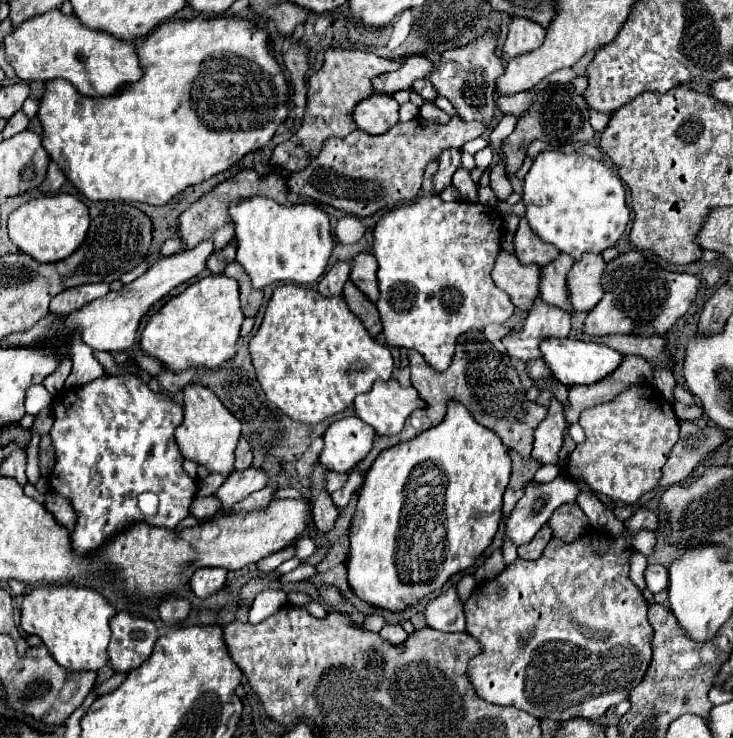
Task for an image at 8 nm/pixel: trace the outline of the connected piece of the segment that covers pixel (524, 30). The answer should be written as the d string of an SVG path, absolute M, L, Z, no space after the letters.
M512 18L510 32L504 42L504 54L510 58L516 58L520 54L532 52L540 48L544 38L546 38L546 30L540 24L528 18Z

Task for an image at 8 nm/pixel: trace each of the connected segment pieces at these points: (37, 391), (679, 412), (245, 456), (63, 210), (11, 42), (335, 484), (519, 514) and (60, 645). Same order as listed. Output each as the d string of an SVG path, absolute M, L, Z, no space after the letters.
M42 384L28 388L28 392L26 392L26 412L28 414L38 416L44 408L48 408L50 402L52 402L52 396Z
M692 404L692 406L680 406L676 408L676 416L682 420L682 418L700 418L704 414L704 410L698 406L698 404Z
M240 438L238 448L236 448L236 464L234 464L234 468L236 468L236 470L246 470L250 464L252 464L250 444L248 444L244 438Z
M56 194L56 196L42 196L22 204L18 210L10 214L8 220L8 234L12 242L40 262L58 262L68 258L76 248L82 244L90 226L88 206L72 196L72 194Z
M60 10L44 12L40 16L34 16L32 20L26 20L24 24L16 26L14 32L10 36L6 36L4 46L6 46L8 60L14 66L20 80L48 82L48 80L54 80L54 78L64 78L64 80L72 82L86 96L112 96L122 86L134 84L142 78L142 68L140 68L138 50L136 50L134 42L116 40L108 32L94 32L88 26L80 24L78 16L74 16L74 14L66 16Z
M326 472L326 490L332 494L334 490L340 490L348 478L348 474L338 474L338 472Z
M558 476L552 482L534 482L532 486L528 484L506 524L510 540L516 546L528 544L548 522L552 512L566 502L574 502L578 492L580 488L574 484L574 480L566 480L566 476Z
M42 586L32 588L22 602L22 628L26 634L36 634L46 644L52 658L72 672L100 670L108 664L110 620L116 608L92 588L76 586Z

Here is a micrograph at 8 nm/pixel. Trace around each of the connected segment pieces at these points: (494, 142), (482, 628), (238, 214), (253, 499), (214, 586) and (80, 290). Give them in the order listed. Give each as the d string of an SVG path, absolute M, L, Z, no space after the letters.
M506 114L506 116L502 116L502 120L498 122L498 126L492 130L492 134L490 134L490 146L494 148L494 152L498 154L498 164L502 164L504 166L504 162L502 162L502 142L504 142L504 138L514 130L514 126L516 126L516 116L512 116L512 114Z
M640 508L632 518L628 518L624 522L626 526L626 536L608 536L608 534L600 534L600 532L588 532L584 536L580 536L578 540L566 544L558 538L552 538L544 550L544 554L540 556L540 560L520 560L520 556L506 566L496 578L480 584L472 596L466 600L464 610L466 610L466 632L472 634L476 640L480 640L482 644L482 654L478 654L476 658L470 660L468 666L468 676L474 684L474 690L488 702L492 704L500 704L500 706L514 706L518 710L524 710L536 718L550 718L554 722L564 722L576 716L588 718L588 720L598 720L600 716L604 716L610 708L614 708L616 704L624 702L628 698L628 692L632 688L636 688L636 684L640 684L640 680L644 680L644 672L648 670L650 658L652 658L652 636L654 630L648 622L648 604L642 598L642 592L632 584L632 580L628 578L630 572L630 558L636 552L630 538L640 532L640 530L656 530L658 528L658 516L652 510Z
M256 196L232 204L230 216L236 224L236 260L246 268L254 288L264 288L274 282L312 284L326 272L334 236L324 210L312 204L282 206L274 200Z
M264 486L262 490L252 492L248 498L244 498L240 504L234 504L230 508L230 512L240 512L240 510L258 510L258 508L266 508L270 504L270 500L274 498L274 490L272 486Z
M200 568L194 572L190 586L196 596L208 598L214 592L222 590L226 582L226 570L224 568Z
M84 284L84 286L68 288L68 290L60 292L50 302L50 312L60 314L60 316L68 316L68 314L80 310L82 306L86 306L88 302L106 296L108 292L110 292L108 284Z

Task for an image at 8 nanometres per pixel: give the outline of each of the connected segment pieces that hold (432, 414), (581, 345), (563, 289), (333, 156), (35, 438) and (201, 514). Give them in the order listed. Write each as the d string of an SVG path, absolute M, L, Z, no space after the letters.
M468 332L468 342L456 344L454 360L448 366L448 370L444 370L444 372L436 372L430 366L426 366L424 362L416 362L416 350L410 350L408 358L410 358L410 368L412 368L412 386L418 390L420 398L426 402L426 408L412 412L412 416L406 420L406 426L400 434L378 436L374 440L374 446L368 452L368 456L356 466L358 470L370 468L372 462L378 458L380 450L386 450L404 440L410 440L410 438L418 436L420 432L440 424L444 420L446 402L450 402L450 400L462 402L468 408L468 412L474 416L476 422L494 430L496 434L500 434L506 448L518 452L526 460L530 458L532 444L534 444L534 430L546 418L548 410L544 406L538 406L536 402L526 400L526 390L522 388L522 382L520 382L514 366L502 366L504 364L502 354L488 340L484 340L482 332Z
M548 338L540 344L544 362L548 364L548 368L552 370L554 378L558 382L562 382L564 386L572 386L572 384L592 384L592 382L600 382L604 376L612 374L620 362L622 362L622 354L614 352L614 348L606 346L606 344L598 344L598 342L584 342L584 340L572 340L572 338Z
M560 254L552 264L542 268L542 280L540 280L540 298L546 304L552 304L566 312L572 312L572 304L568 300L568 286L566 286L566 274L568 268L572 268L572 264L574 264L572 256Z
M452 118L444 126L428 120L398 122L392 130L380 136L354 130L346 138L326 140L320 154L306 170L288 176L288 186L300 196L310 196L334 206L336 210L364 218L384 206L394 208L402 202L414 200L420 192L426 164L438 158L446 148L462 148L468 140L482 136L486 128L488 124Z
M32 430L32 446L28 448L28 462L26 462L26 474L28 474L28 482L36 484L40 480L40 468L38 468L38 442L40 442L40 434L36 430Z
M198 496L194 502L192 502L192 516L196 516L198 520L204 520L208 516L214 516L216 512L220 512L220 506L216 508L218 500L212 498L212 496Z

